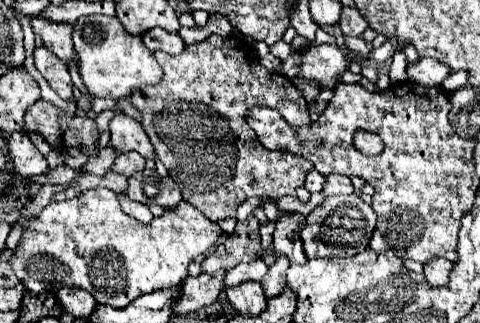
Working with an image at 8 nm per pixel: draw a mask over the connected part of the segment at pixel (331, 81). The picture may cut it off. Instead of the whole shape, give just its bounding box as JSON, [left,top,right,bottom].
[299,45,349,89]

